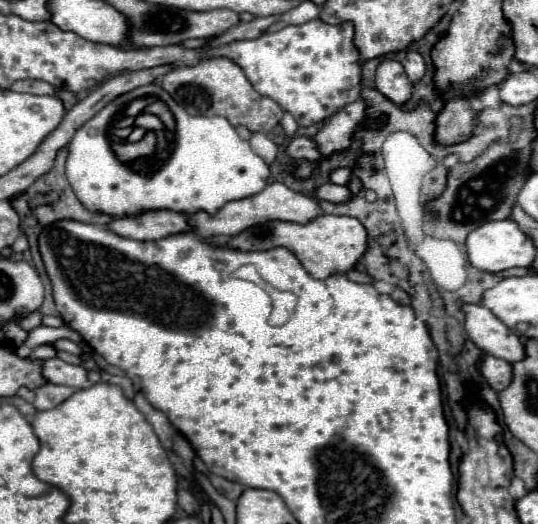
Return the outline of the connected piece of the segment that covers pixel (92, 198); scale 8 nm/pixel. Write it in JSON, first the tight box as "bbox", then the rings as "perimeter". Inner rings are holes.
{"bbox":[68,85,268,217],"perimeter":[[[144,85],[130,93],[116,97],[88,123],[84,123],[68,145],[68,181],[90,211],[102,211],[110,217],[136,215],[148,209],[172,209],[178,213],[208,211],[216,213],[220,205],[240,197],[252,197],[268,183],[268,165],[258,157],[248,141],[240,139],[236,129],[224,117],[194,117],[188,115],[162,87]],[[138,97],[158,97],[168,105],[176,119],[174,143],[146,143],[134,145],[134,159],[118,159],[108,139],[108,127],[114,111],[122,111]]]}

